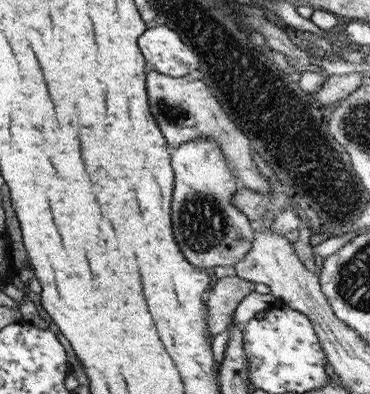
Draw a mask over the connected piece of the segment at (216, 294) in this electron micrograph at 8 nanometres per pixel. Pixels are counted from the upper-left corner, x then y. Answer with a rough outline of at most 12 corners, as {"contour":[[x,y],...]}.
{"contour":[[218,279],[207,301],[210,338],[233,321],[239,302],[256,284]]}

